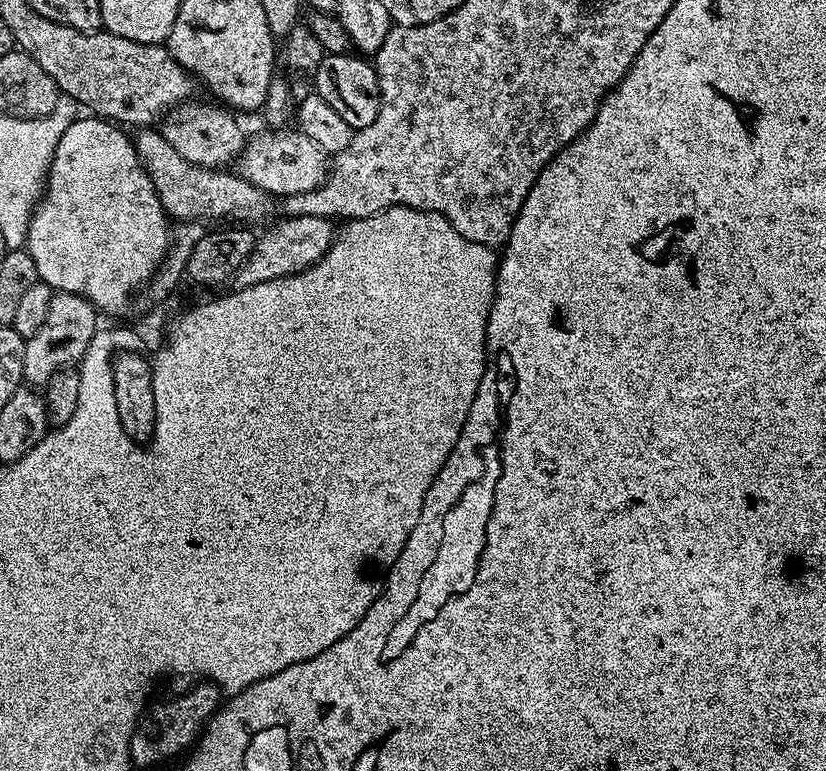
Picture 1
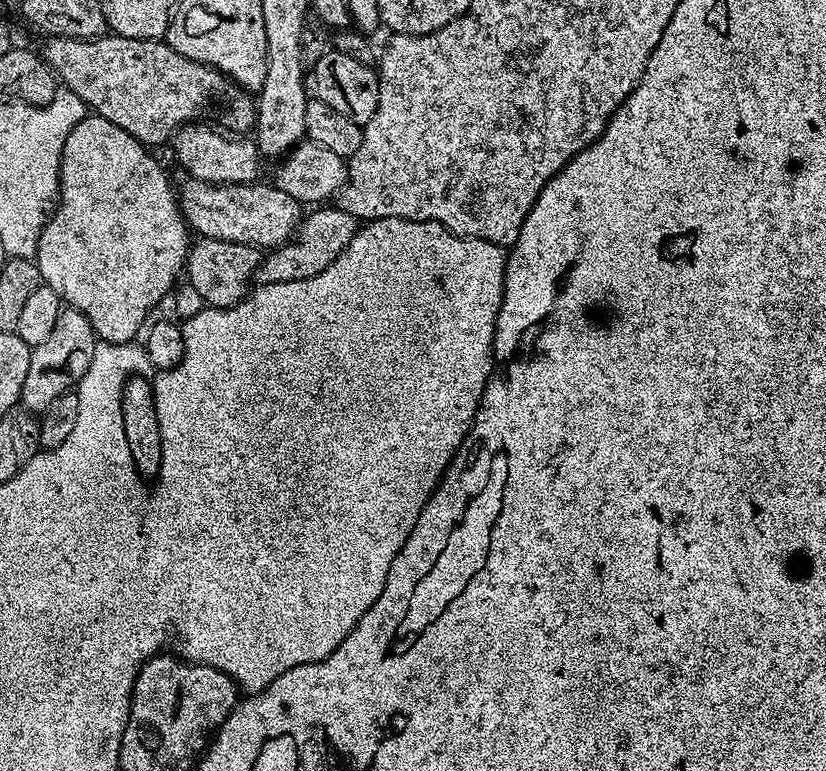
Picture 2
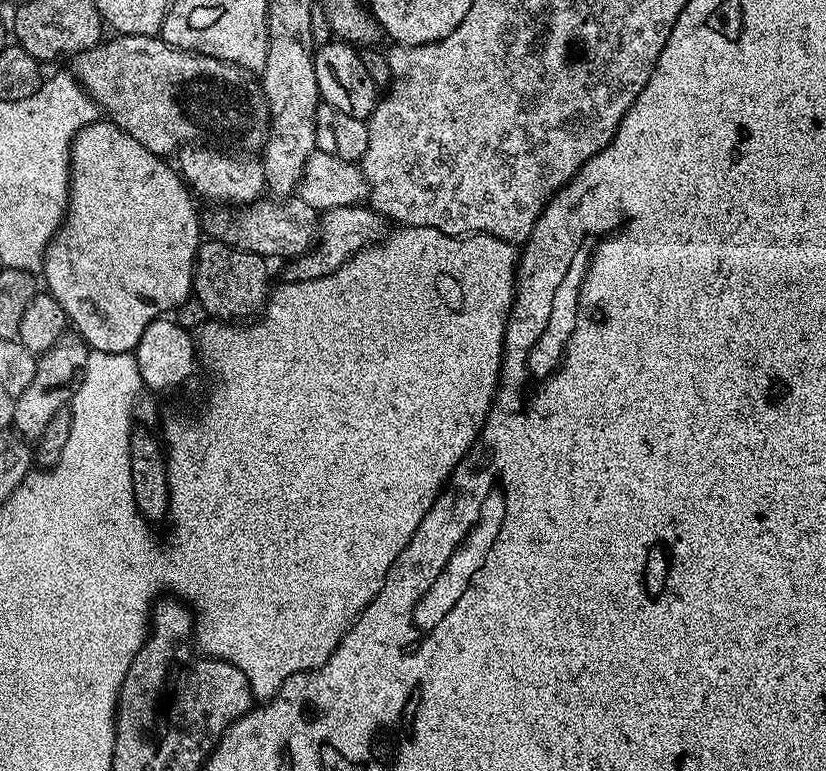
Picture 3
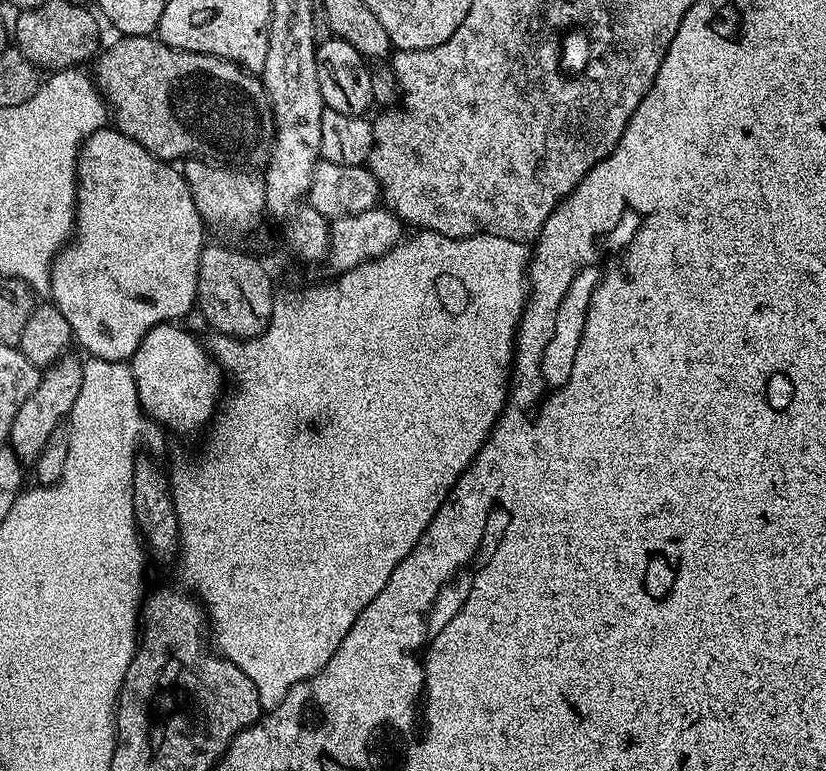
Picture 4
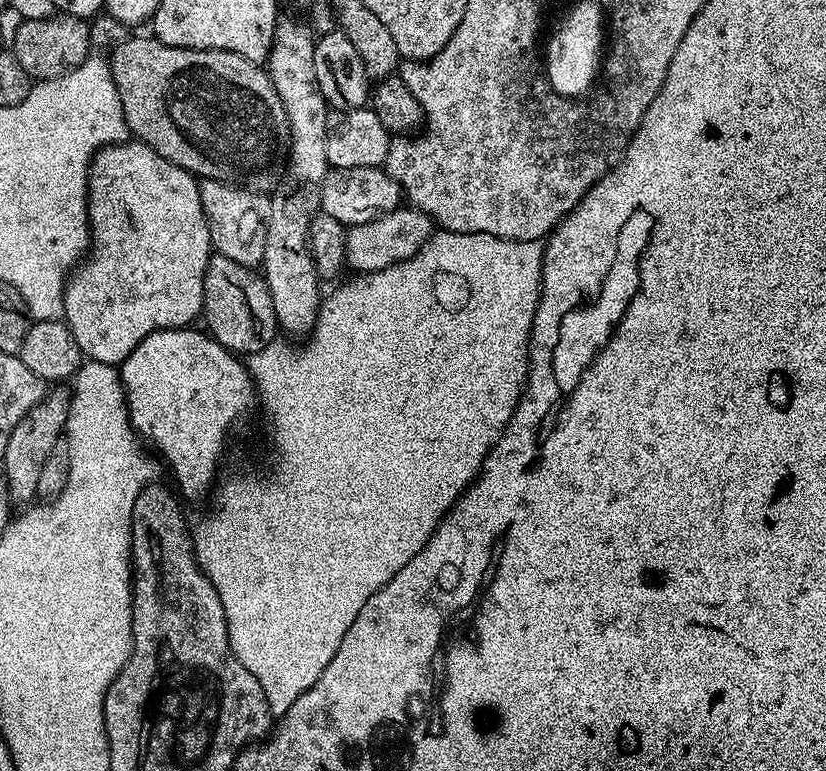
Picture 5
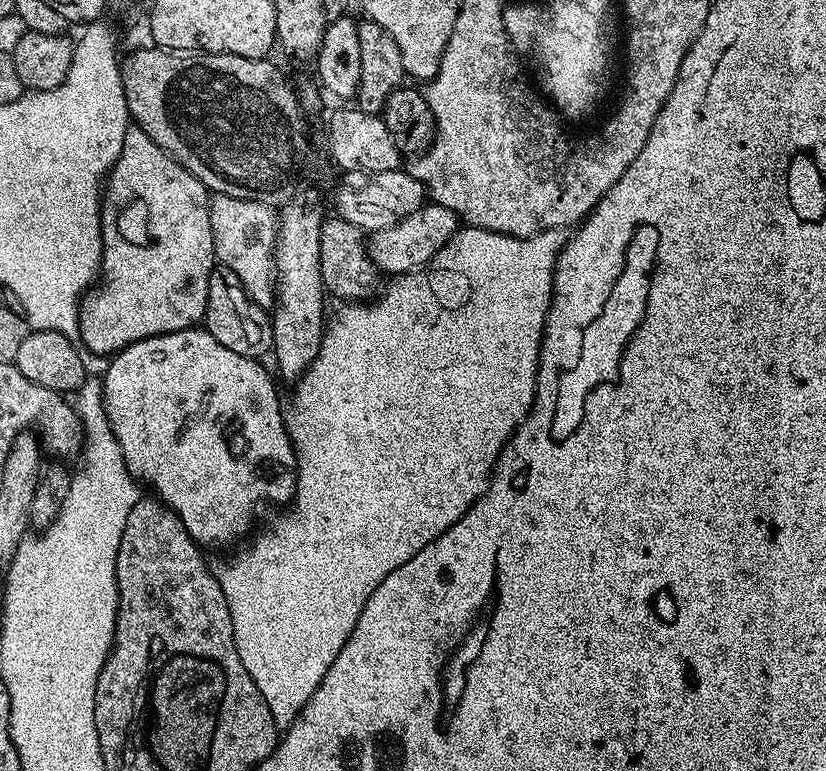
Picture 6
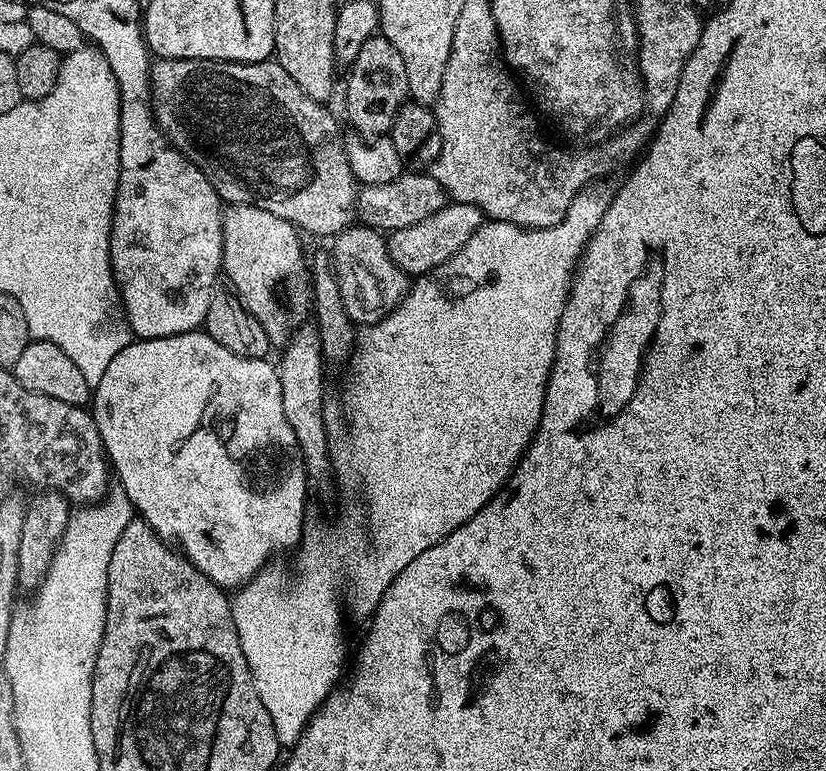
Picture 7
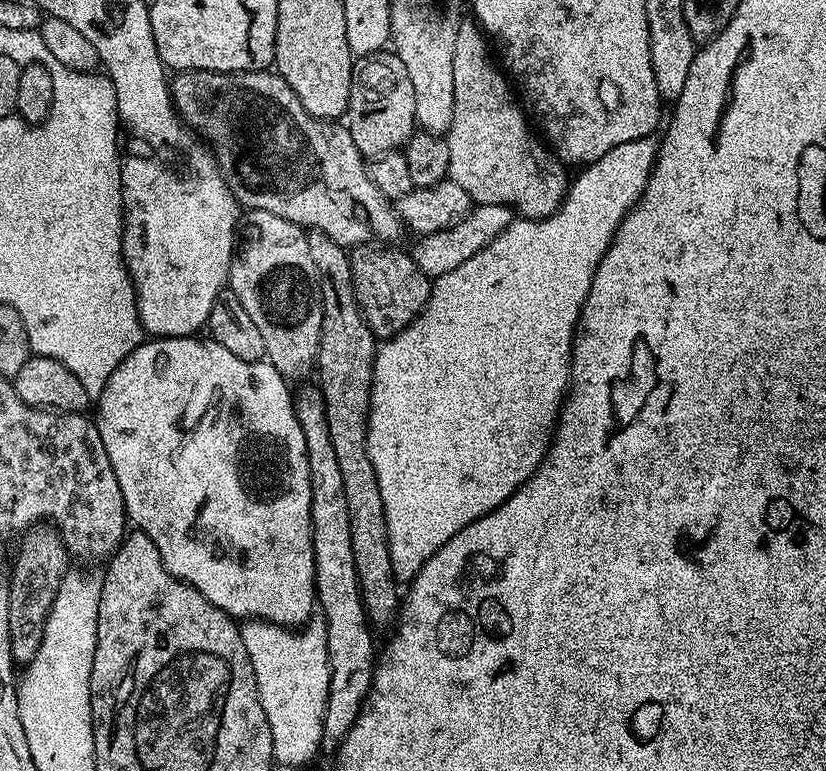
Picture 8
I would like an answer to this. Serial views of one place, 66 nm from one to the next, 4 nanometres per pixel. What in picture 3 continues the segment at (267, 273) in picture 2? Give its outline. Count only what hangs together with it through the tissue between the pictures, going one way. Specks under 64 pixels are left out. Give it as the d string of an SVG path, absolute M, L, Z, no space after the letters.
M353 206L351 208L330 208L321 211L316 225L314 243L307 252L293 256L284 268L283 283L314 282L334 274L338 266L342 266L355 252L360 251L365 244L373 239L376 232L378 217L369 207Z

